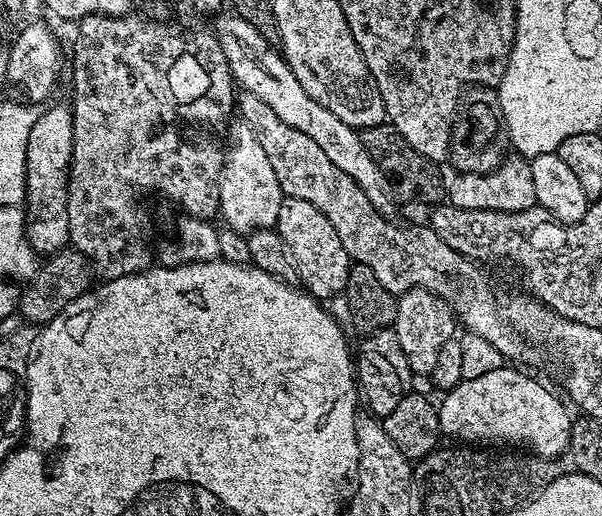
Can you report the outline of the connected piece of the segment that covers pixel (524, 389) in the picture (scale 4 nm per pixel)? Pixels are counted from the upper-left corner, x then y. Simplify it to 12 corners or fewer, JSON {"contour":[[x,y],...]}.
{"contour":[[509,364],[442,398],[440,433],[555,458],[574,419]]}

